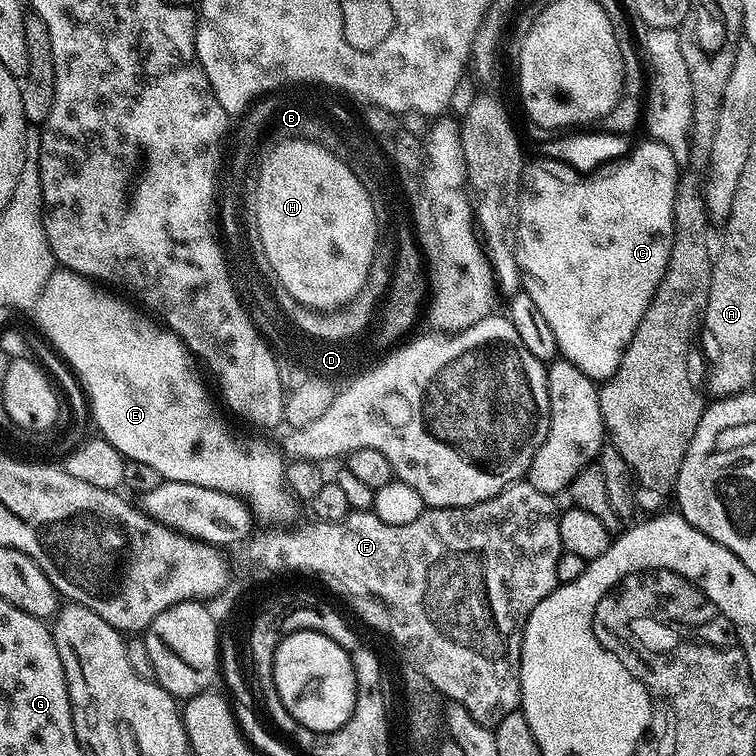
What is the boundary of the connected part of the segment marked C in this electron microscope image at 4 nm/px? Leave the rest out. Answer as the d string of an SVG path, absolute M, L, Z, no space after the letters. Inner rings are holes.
M648 138L645 144L640 144L636 149L629 151L626 158L621 159L611 170L603 174L592 174L587 178L572 178L576 180L563 180L552 172L547 172L540 164L525 163L520 174L520 197L518 198L518 222L516 223L516 261L520 267L520 282L522 290L534 298L538 311L544 315L550 330L554 333L557 353L563 359L569 360L574 367L582 370L592 380L603 382L609 380L618 370L618 362L622 362L622 354L634 338L634 330L638 330L638 322L642 322L642 314L646 314L646 306L654 298L658 286L662 282L662 274L666 270L666 262L670 258L670 246L674 242L674 194L676 184L682 175L678 161L666 146L658 141Z

